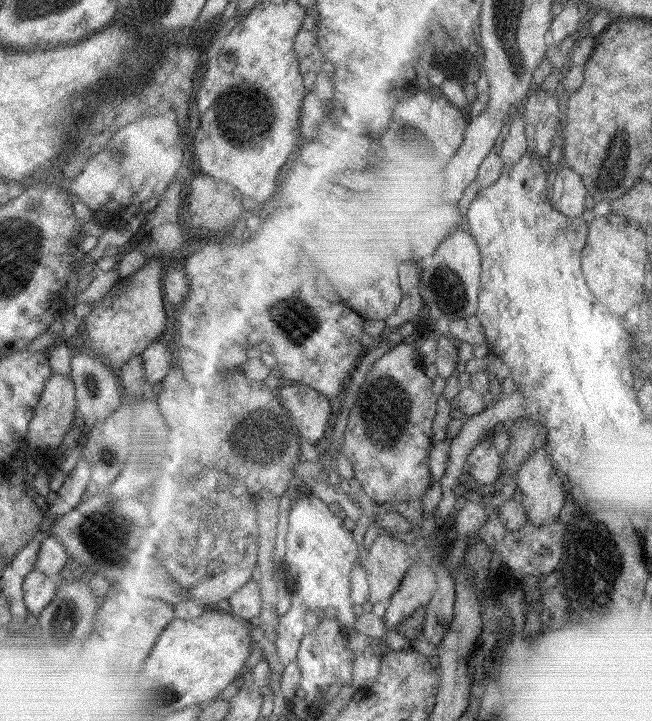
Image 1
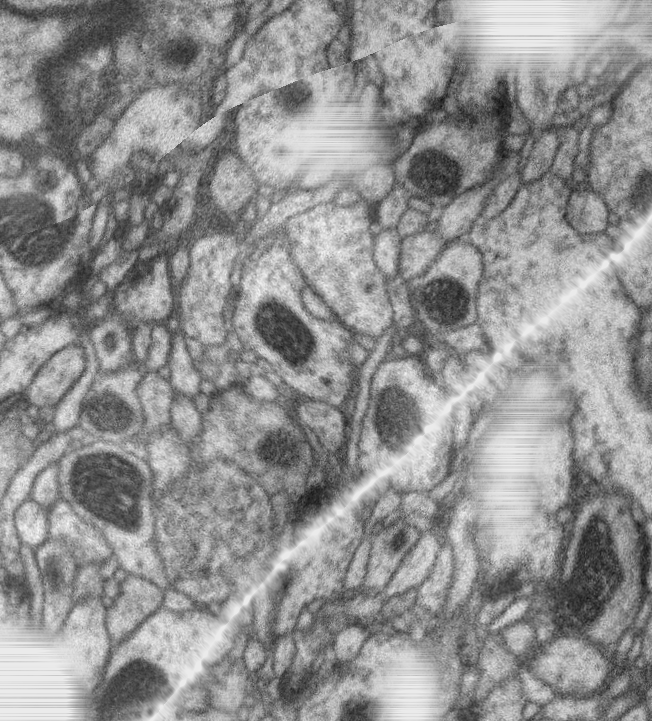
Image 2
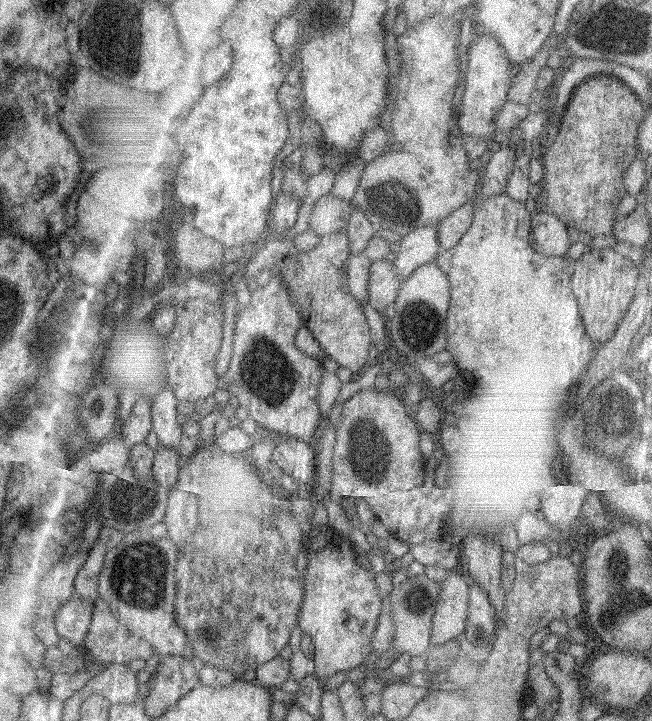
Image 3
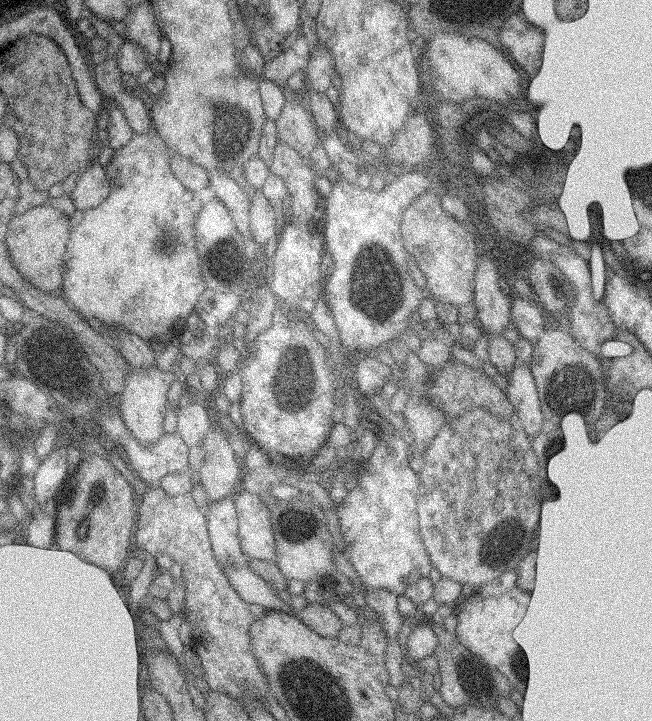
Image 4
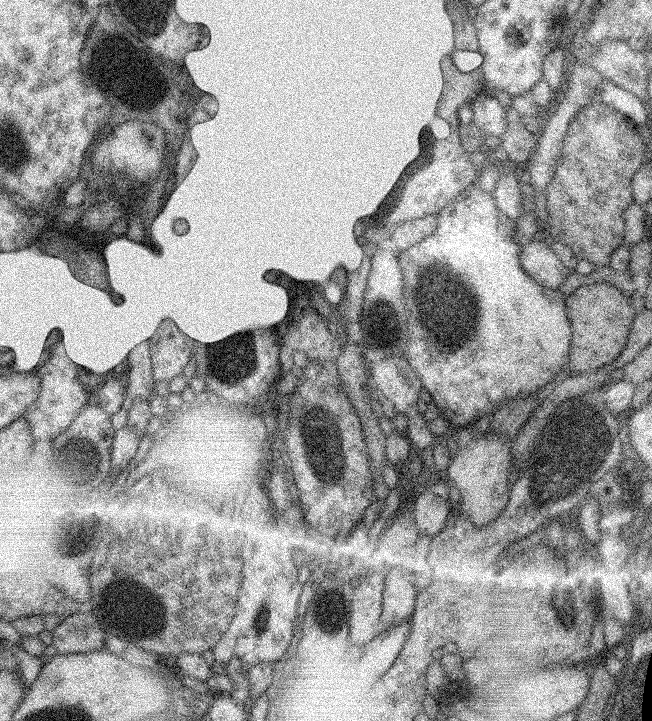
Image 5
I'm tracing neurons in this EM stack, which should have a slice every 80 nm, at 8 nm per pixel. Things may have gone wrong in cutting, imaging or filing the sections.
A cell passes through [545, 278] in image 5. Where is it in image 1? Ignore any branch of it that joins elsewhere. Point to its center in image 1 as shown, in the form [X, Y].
[566, 190]

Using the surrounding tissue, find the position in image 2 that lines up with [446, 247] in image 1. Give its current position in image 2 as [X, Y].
[447, 265]

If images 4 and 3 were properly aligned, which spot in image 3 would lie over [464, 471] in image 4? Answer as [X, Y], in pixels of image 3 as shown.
[252, 562]

